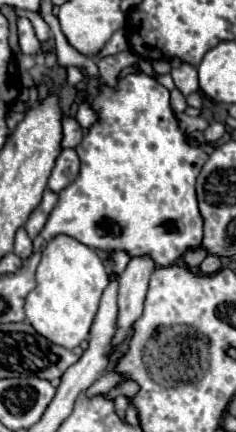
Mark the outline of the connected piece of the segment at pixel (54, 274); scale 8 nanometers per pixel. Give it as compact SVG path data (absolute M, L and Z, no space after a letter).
M56 235L42 251L42 259L36 269L36 287L26 297L28 323L50 343L66 349L78 347L90 335L94 315L98 311L98 299L110 283L108 273L94 249L82 245L74 237Z

